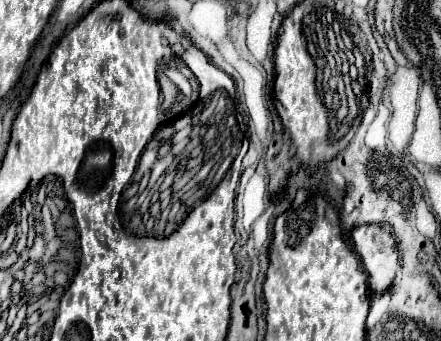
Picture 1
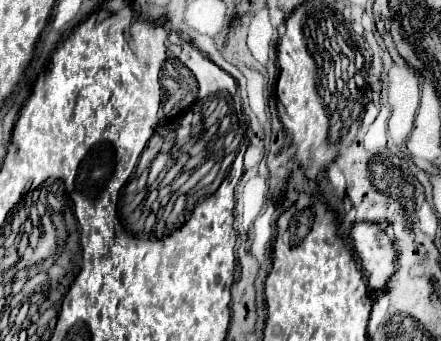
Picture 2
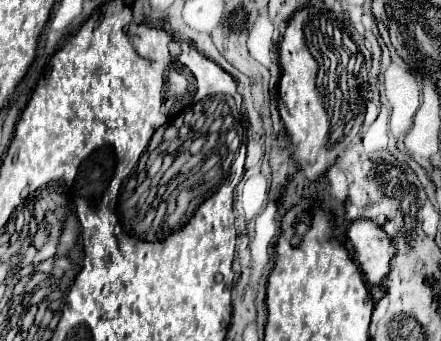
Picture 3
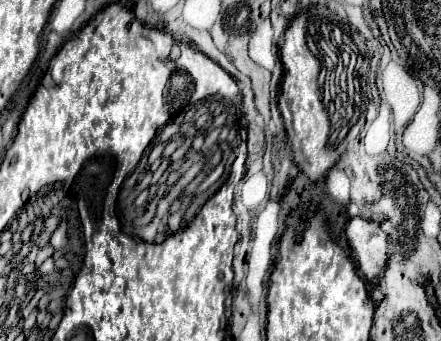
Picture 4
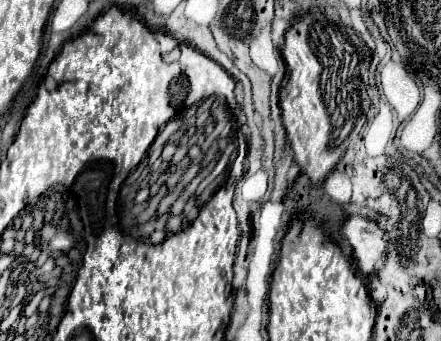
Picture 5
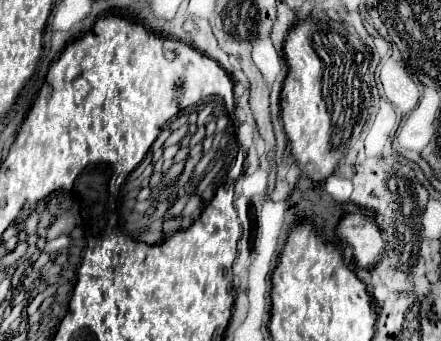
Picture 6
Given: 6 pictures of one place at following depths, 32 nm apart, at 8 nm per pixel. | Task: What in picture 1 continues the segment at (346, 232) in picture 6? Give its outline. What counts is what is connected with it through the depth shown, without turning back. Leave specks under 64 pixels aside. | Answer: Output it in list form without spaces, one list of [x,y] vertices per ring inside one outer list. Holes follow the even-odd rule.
[[[358,226],[352,230],[354,250],[368,274],[370,290],[384,294],[390,290],[400,268],[400,256],[392,234],[380,226]]]

